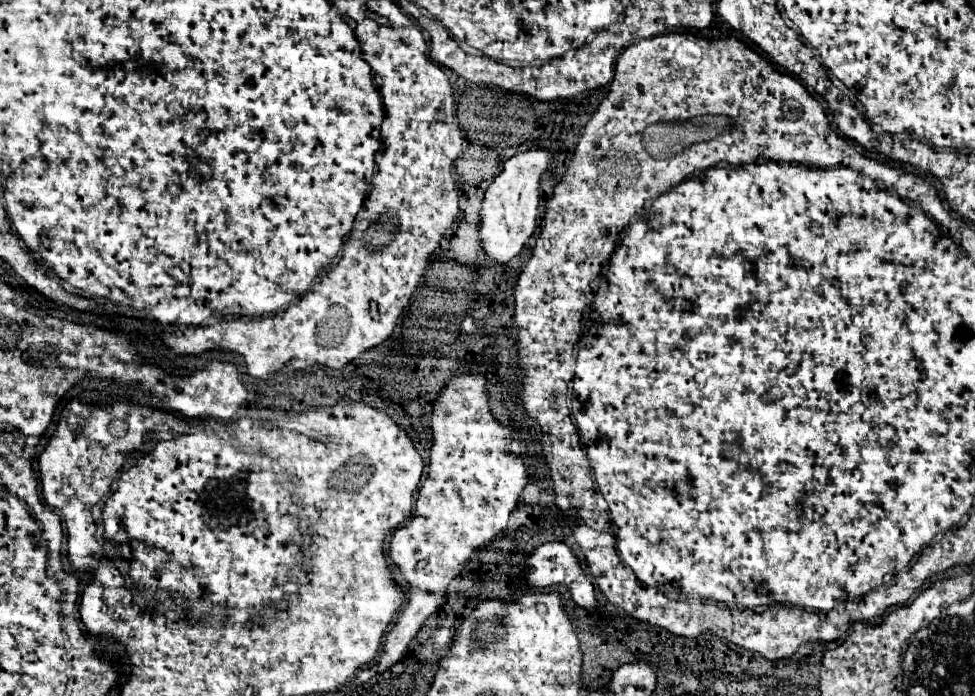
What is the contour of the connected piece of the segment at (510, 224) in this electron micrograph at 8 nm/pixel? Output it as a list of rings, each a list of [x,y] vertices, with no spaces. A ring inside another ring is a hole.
[[[531,148],[515,154],[503,166],[503,172],[485,190],[481,208],[481,242],[493,262],[505,264],[521,252],[527,238],[535,230],[539,208],[539,184],[549,168],[555,164],[555,154],[547,148]]]

